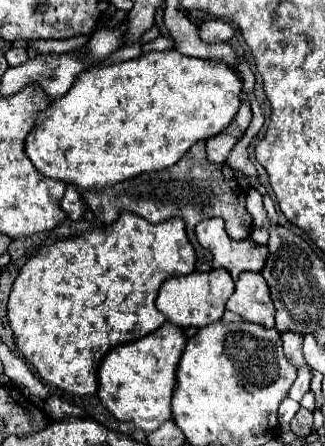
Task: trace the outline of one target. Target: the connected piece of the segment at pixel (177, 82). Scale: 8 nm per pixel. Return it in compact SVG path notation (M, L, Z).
M178 50L148 52L120 64L88 68L62 98L38 114L36 126L24 140L24 152L48 178L80 188L114 186L142 172L156 172L178 162L192 144L222 132L238 112L242 80L224 62L184 56Z

